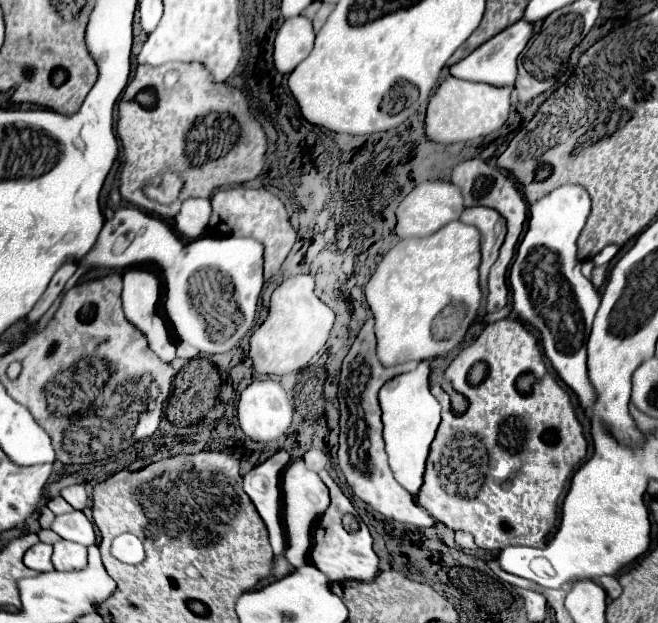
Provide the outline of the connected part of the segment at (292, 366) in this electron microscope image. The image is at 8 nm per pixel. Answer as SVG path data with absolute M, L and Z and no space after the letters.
M310 274L304 276L292 276L284 280L274 292L270 300L270 312L264 324L250 336L250 358L254 362L254 368L258 374L274 374L274 376L284 376L290 372L300 372L308 366L310 358L314 358L328 342L330 330L334 326L334 310L326 306L318 296L314 294L314 278Z

